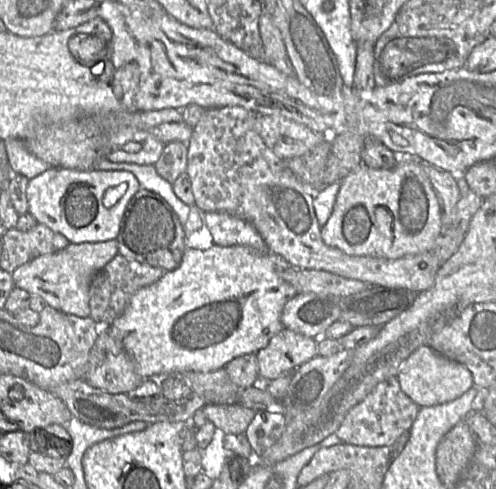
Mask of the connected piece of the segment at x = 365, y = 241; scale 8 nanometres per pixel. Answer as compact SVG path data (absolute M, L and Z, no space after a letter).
M401 157L393 169L374 169L364 164L340 182L334 208L321 237L327 246L351 256L398 259L432 252L442 234L438 197L423 162Z

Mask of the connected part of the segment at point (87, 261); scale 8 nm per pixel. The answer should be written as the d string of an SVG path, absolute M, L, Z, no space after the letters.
M117 240L70 243L52 254L39 256L12 272L14 285L42 297L49 306L81 318L90 317L90 284L94 275L118 254Z

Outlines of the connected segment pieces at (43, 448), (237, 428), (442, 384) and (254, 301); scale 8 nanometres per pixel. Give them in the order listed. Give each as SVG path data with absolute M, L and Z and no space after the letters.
M58 424L34 429L29 433L29 442L31 451L57 459L67 459L73 448L66 427Z
M241 404L206 405L202 411L225 434L245 433L257 412Z
M428 345L419 347L403 362L397 379L401 390L419 407L451 402L474 386L472 374L463 364L438 354Z
M214 244L212 247L206 250L187 248L184 251L180 265L176 269L165 272L163 276L156 282L139 289L132 296L124 313L115 319L108 327L100 328L109 329L110 334L116 340L121 342L125 351L133 361L137 373L144 379L179 375L187 371L206 373L224 368L228 362L238 356L245 354L256 354L260 349L268 345L270 339L275 334L284 328L280 319L282 310L285 304L294 296L296 296L297 292L291 284L283 280L279 275L278 265L288 266L289 264L285 260L272 253L260 254L252 248L242 245L223 247Z

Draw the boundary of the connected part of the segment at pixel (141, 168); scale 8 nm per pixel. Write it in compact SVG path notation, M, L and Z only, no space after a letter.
M101 157L93 169L107 171L128 171L135 175L143 189L156 192L162 196L175 210L181 224L184 226L188 220L191 206L182 202L174 193L172 184L162 178L154 165L139 165L135 163L111 162Z

